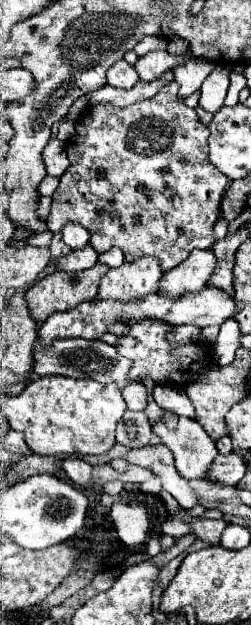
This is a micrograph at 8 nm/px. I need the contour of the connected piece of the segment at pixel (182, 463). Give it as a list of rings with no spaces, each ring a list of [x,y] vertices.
[[[165,412],[153,426],[153,432],[159,434],[165,446],[173,452],[175,468],[183,478],[203,480],[207,476],[211,462],[217,456],[217,448],[193,418]]]

